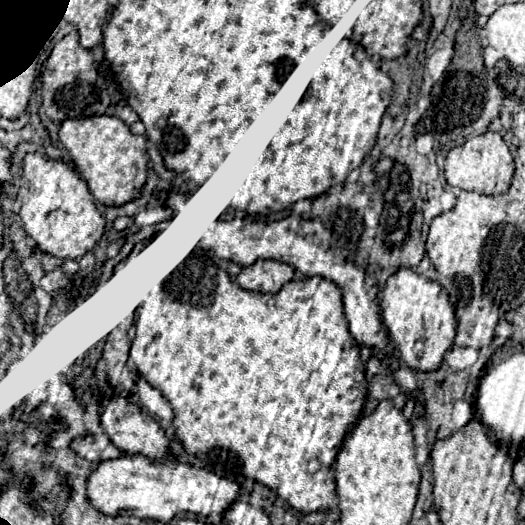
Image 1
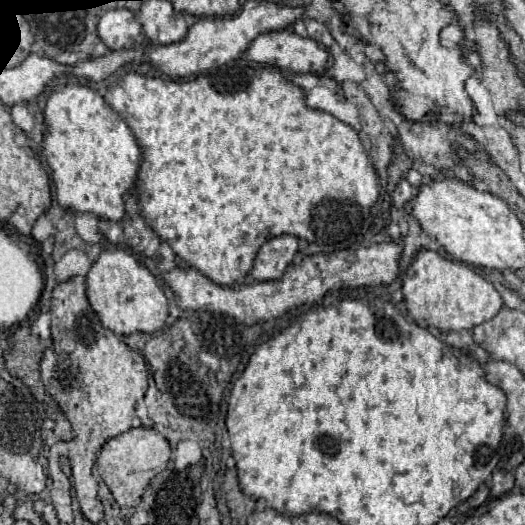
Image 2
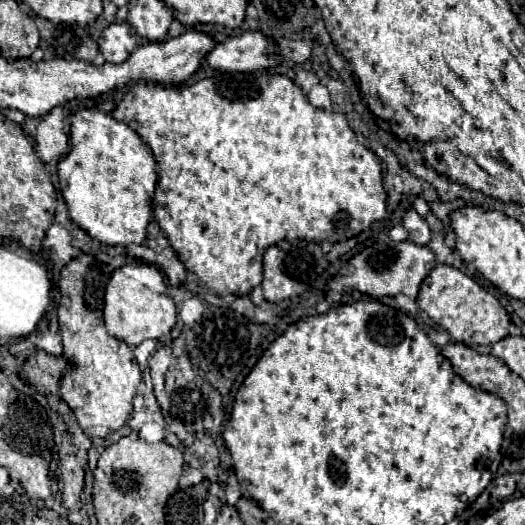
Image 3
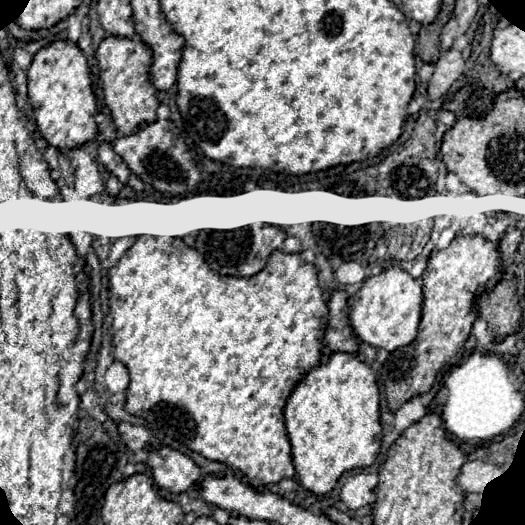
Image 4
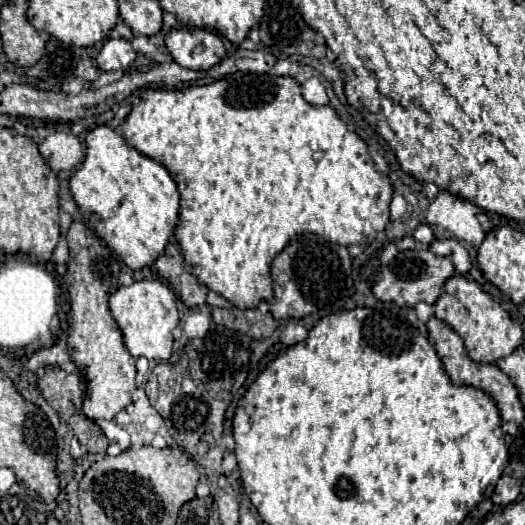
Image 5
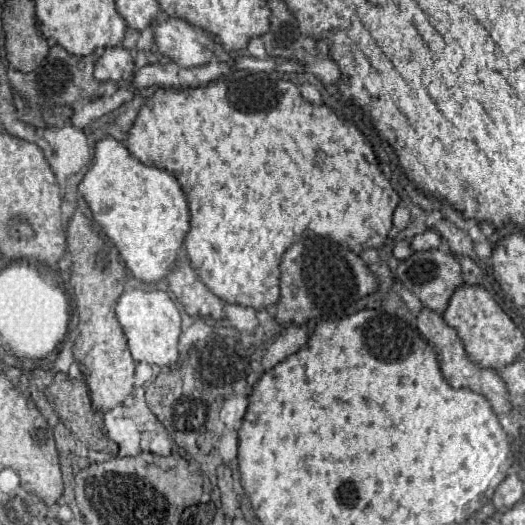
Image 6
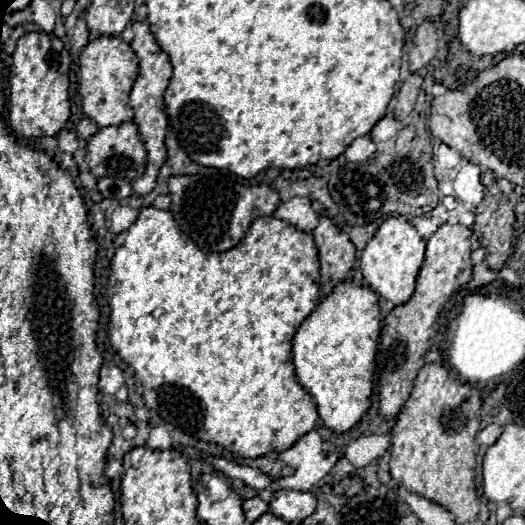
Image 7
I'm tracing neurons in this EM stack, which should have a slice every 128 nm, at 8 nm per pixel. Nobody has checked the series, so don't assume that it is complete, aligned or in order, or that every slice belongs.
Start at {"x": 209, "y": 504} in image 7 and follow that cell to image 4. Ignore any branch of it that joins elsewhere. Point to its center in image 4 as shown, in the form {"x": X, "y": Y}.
{"x": 172, "y": 469}

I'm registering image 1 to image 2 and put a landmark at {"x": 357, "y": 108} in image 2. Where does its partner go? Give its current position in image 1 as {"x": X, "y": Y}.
{"x": 119, "y": 366}

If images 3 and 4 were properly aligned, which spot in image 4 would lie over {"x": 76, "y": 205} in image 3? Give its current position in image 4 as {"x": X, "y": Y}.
{"x": 376, "y": 433}

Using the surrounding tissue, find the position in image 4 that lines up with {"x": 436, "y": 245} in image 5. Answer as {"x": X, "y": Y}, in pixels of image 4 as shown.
{"x": 114, "y": 157}

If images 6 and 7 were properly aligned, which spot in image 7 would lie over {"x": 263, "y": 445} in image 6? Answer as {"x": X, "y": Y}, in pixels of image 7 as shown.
{"x": 358, "y": 107}

